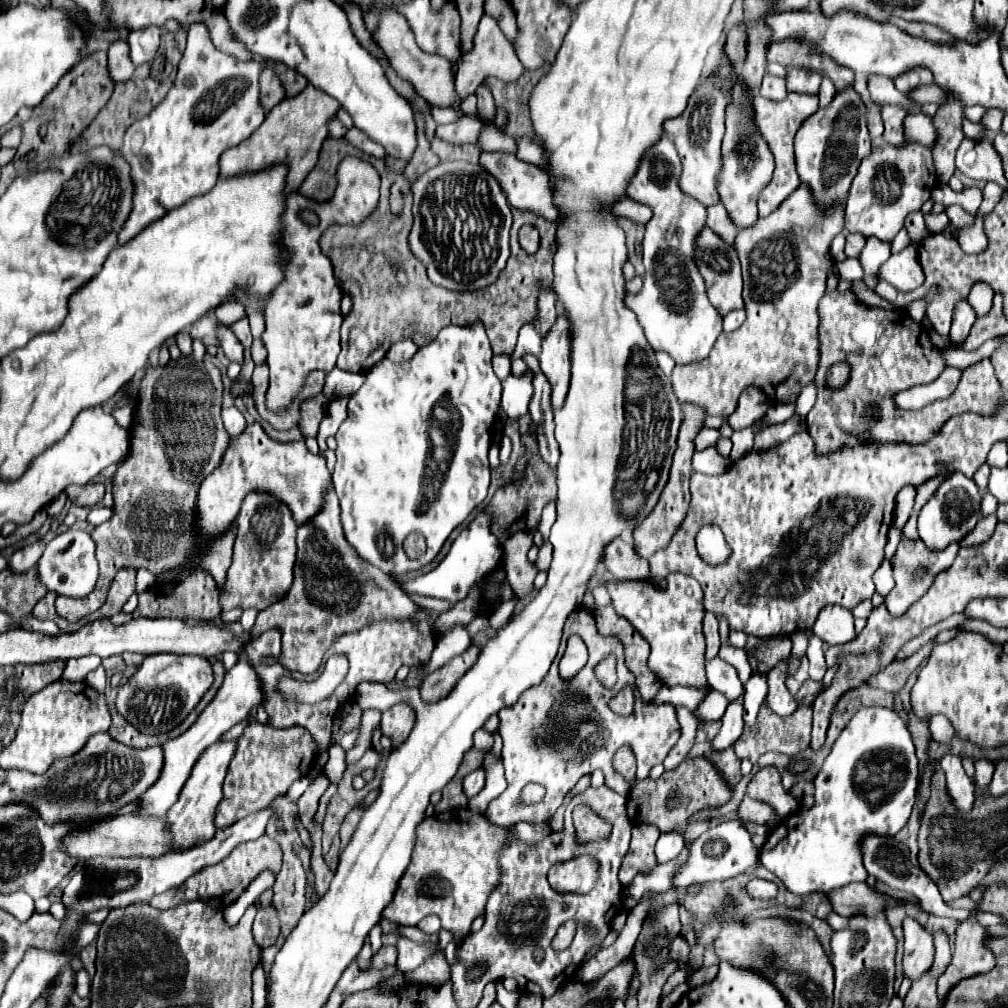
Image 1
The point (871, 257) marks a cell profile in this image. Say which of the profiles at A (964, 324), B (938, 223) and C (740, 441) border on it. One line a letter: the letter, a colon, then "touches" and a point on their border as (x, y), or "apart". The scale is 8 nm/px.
A: apart
B: apart
C: apart

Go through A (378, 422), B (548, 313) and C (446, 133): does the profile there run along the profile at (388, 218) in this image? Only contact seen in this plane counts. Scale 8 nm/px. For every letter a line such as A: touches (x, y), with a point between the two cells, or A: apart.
A: touches (465, 325)
B: touches (537, 302)
C: apart

